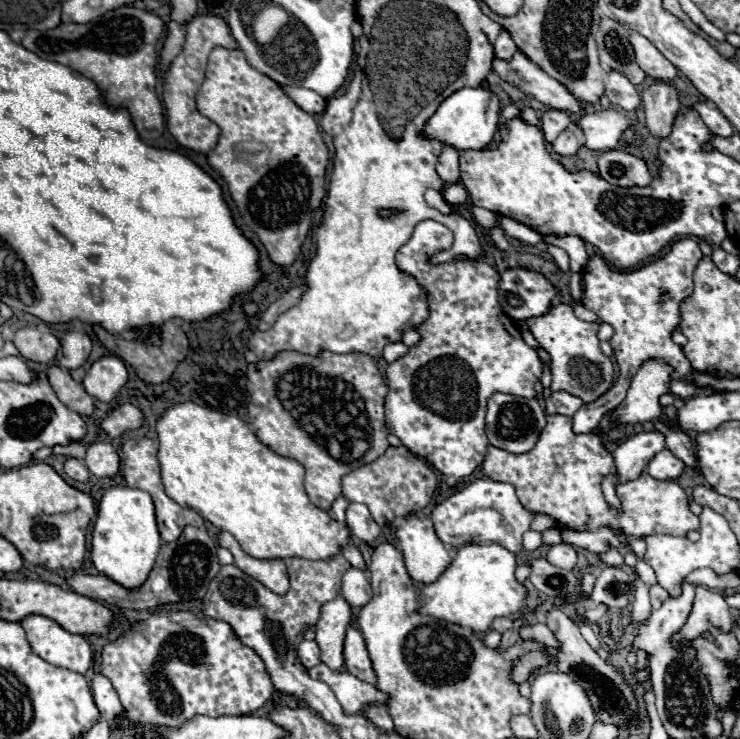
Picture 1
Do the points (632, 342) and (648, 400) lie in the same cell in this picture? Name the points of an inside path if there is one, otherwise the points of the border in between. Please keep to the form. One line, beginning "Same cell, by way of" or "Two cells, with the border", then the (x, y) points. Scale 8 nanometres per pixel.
Two cells, with the border (626, 392), (628, 392), (629, 384), (632, 380), (632, 377), (640, 370), (640, 367), (643, 367), (644, 363), (648, 362), (649, 360), (658, 360)

